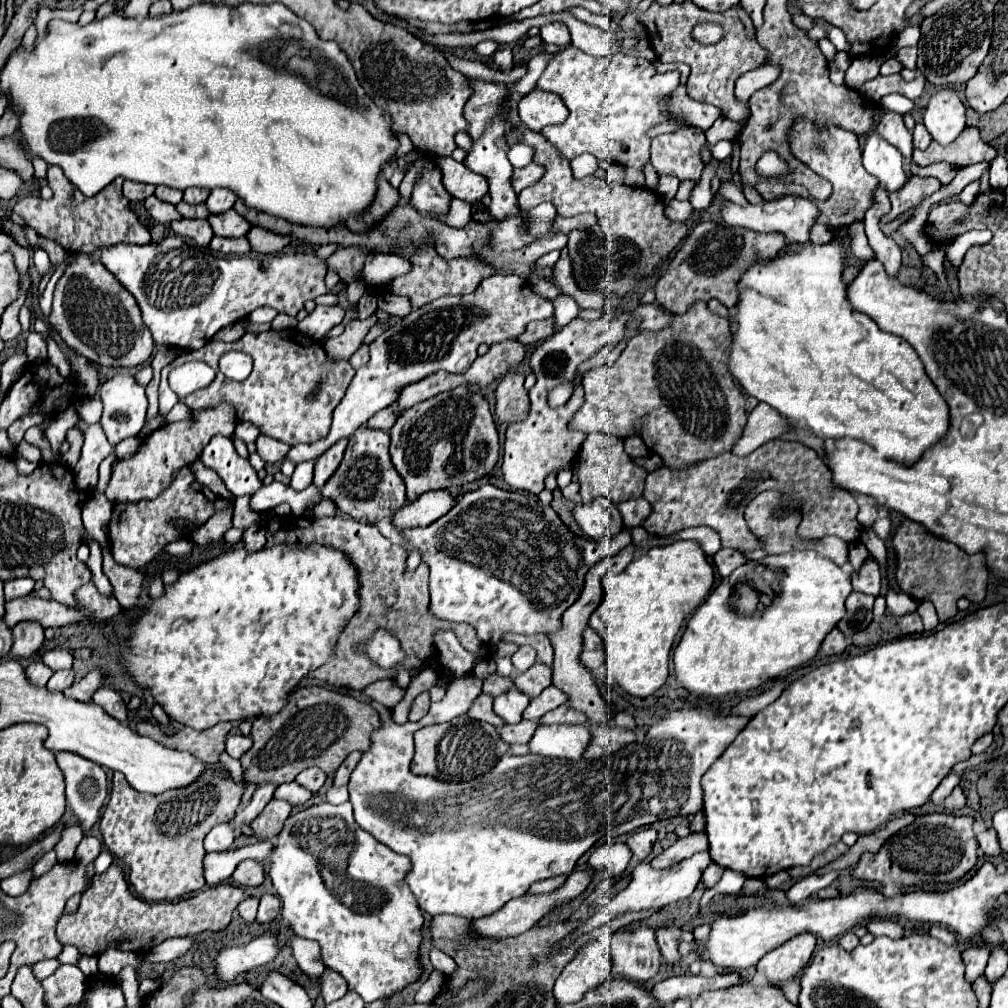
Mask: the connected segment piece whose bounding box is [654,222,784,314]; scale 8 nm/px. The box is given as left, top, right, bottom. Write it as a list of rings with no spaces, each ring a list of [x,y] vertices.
[[[700,222],[682,242],[668,268],[660,274],[654,294],[656,302],[670,312],[682,314],[696,300],[708,302],[712,298],[720,300],[726,308],[736,306],[738,290],[736,282],[742,272],[750,268],[754,260],[770,260],[776,258],[784,244],[782,234],[758,234],[744,228],[718,224],[718,222]]]

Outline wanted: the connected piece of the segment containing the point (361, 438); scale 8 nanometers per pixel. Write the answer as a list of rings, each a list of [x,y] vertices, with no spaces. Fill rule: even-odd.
[[[358,428],[358,432],[354,432],[354,436],[350,438],[338,470],[334,472],[334,476],[330,476],[326,486],[320,488],[322,498],[330,498],[340,512],[348,514],[354,520],[378,522],[382,518],[394,516],[406,504],[406,486],[390,462],[388,444],[390,436],[386,432]]]

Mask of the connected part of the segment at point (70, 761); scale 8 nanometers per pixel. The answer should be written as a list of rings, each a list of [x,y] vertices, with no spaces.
[[[58,752],[56,762],[64,774],[68,804],[80,818],[80,824],[90,828],[108,796],[106,772],[98,764],[70,752]]]

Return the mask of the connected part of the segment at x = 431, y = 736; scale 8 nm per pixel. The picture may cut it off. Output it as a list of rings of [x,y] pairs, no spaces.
[[[458,716],[444,724],[424,726],[414,734],[416,754],[412,760],[414,774],[434,776],[442,782],[464,782],[486,774],[496,766],[496,762],[508,752],[508,744],[500,740],[494,726],[486,722],[472,720],[468,716]]]

